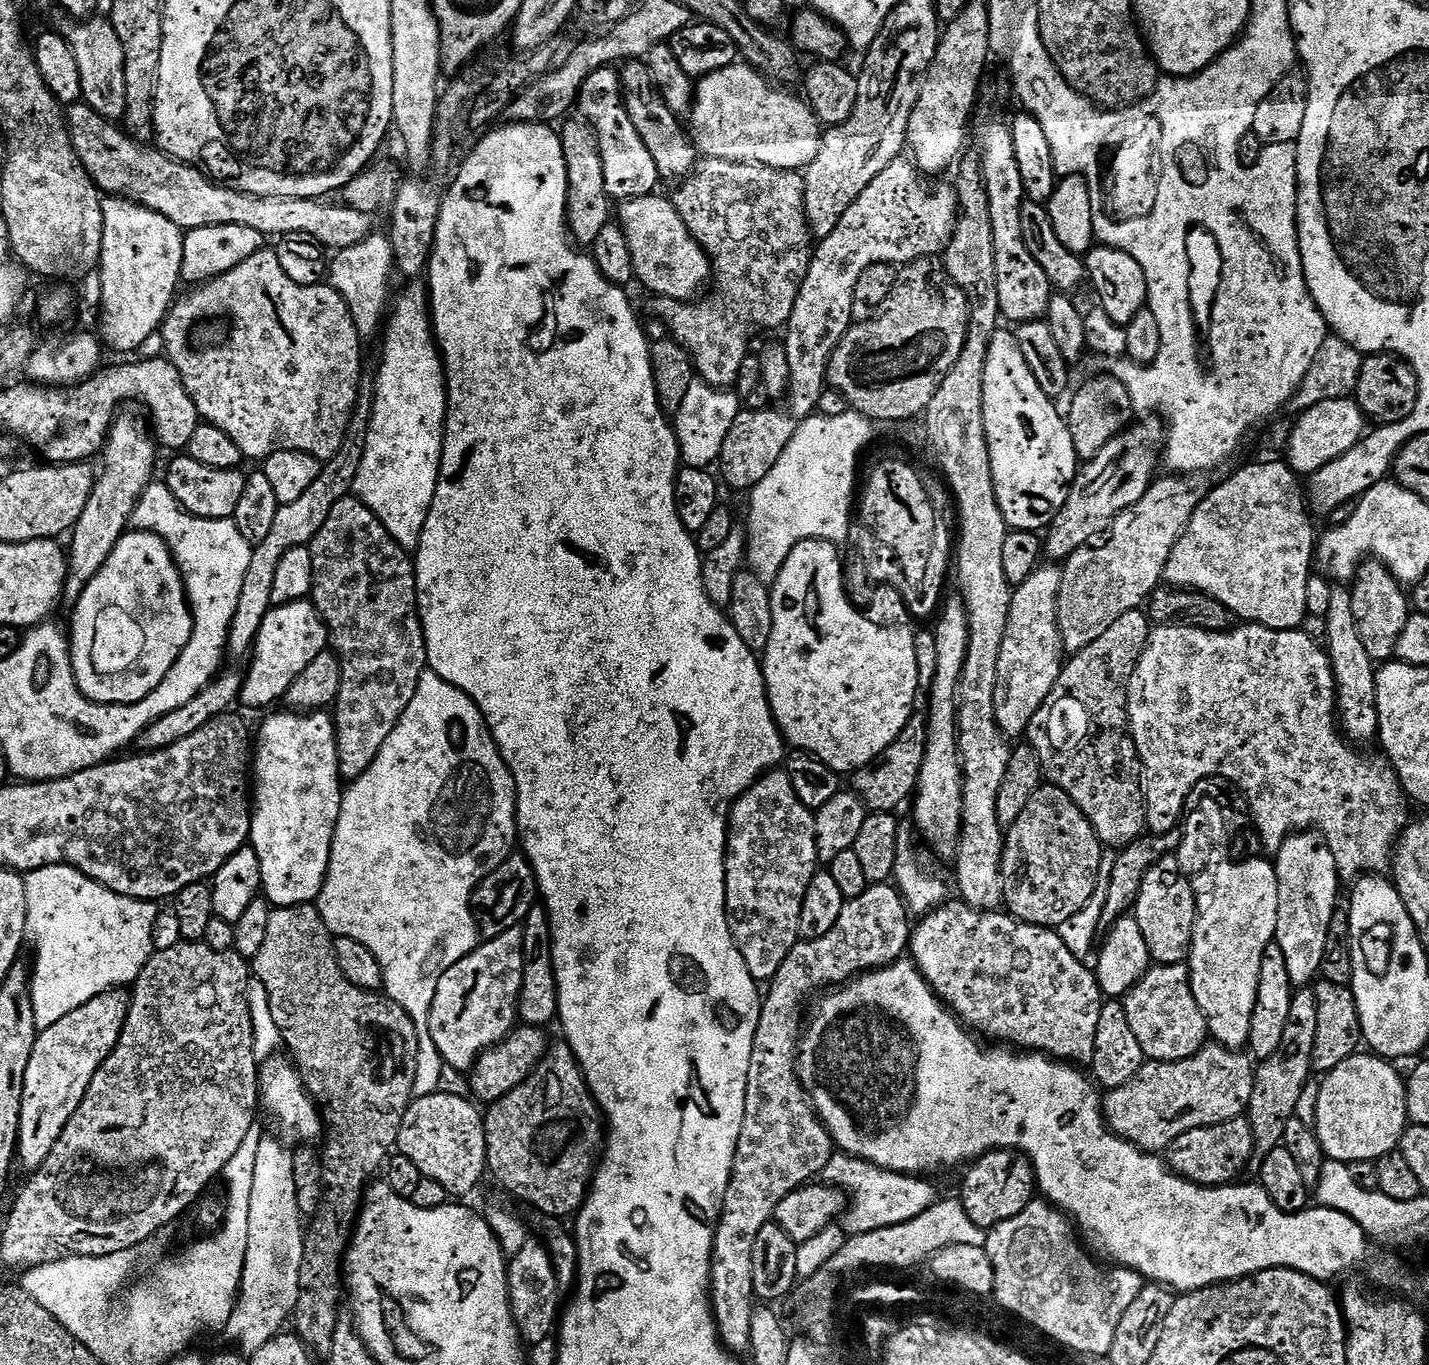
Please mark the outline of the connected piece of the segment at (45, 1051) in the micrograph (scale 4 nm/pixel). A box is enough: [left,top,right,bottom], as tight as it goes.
[17,987,131,1172]

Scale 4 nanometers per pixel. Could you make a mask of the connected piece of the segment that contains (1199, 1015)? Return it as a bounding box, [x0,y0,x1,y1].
[1122,963,1208,1061]

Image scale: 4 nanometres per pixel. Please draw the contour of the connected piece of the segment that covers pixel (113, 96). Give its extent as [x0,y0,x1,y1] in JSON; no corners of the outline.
[62,18,126,118]

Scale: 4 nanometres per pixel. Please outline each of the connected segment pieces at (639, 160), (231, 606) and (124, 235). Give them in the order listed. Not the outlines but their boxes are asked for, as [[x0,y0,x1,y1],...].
[[578,66,662,197],[135,491,253,672],[98,195,185,352]]

